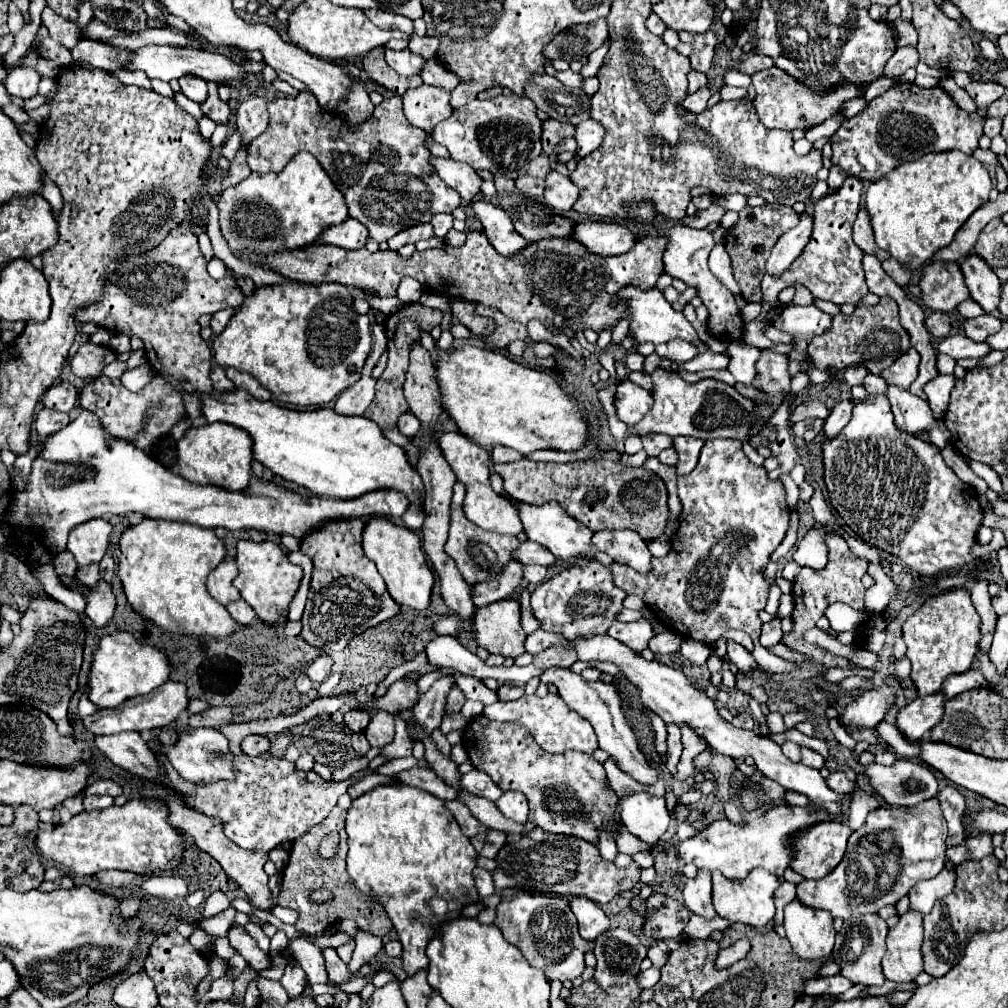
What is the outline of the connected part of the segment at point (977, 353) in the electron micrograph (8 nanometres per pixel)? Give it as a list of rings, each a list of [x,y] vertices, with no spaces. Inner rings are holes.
[[[965,334],[947,336],[937,344],[939,354],[947,354],[955,360],[959,358],[983,358],[991,348],[987,348],[987,342],[975,342],[969,340]]]

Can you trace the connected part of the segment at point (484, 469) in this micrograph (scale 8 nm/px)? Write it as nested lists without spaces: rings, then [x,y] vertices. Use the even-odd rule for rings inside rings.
[[[447,432],[447,434],[439,436],[439,446],[441,446],[445,458],[449,460],[451,470],[455,472],[457,480],[463,482],[465,488],[467,488],[467,496],[465,496],[465,502],[463,502],[465,516],[471,522],[475,522],[477,526],[481,526],[485,530],[491,530],[491,532],[501,532],[501,534],[523,532],[523,524],[519,520],[519,512],[515,510],[515,506],[507,498],[493,492],[493,488],[491,488],[491,482],[489,482],[489,472],[491,472],[489,470],[489,464],[491,464],[489,452],[483,446],[469,440],[467,436],[463,436],[461,432]],[[453,462],[455,462],[455,466],[453,466]]]

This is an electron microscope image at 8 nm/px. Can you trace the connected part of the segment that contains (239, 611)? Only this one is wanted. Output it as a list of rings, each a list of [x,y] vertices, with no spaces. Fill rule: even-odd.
[[[237,600],[237,602],[231,602],[227,606],[231,618],[237,622],[237,624],[251,624],[253,620],[257,620],[257,614],[253,612],[253,608],[245,602],[245,600]]]

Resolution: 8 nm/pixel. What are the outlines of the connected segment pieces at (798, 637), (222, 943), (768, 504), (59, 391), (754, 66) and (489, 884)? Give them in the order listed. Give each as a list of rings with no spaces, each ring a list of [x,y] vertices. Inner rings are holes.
[[[827,534],[825,536],[825,544],[829,548],[829,562],[823,570],[813,570],[813,568],[801,568],[801,572],[797,574],[795,582],[793,582],[793,630],[789,634],[783,636],[783,644],[789,646],[791,650],[797,648],[797,642],[803,640],[803,634],[807,630],[811,630],[815,626],[815,622],[825,614],[825,610],[835,604],[835,602],[845,602],[855,610],[867,612],[865,608],[865,600],[863,600],[863,560],[853,556],[853,552],[849,550],[847,542],[843,536],[839,534]]]
[[[218,937],[214,940],[213,953],[228,961],[234,956],[236,950],[232,948],[227,937]]]
[[[707,440],[703,450],[701,450],[701,456],[699,456],[699,462],[695,466],[695,470],[689,474],[689,476],[679,476],[679,498],[681,498],[681,504],[683,504],[683,512],[679,516],[679,528],[677,528],[677,534],[671,538],[671,552],[663,558],[655,558],[653,560],[653,572],[651,576],[641,576],[639,572],[635,572],[633,568],[627,568],[623,564],[611,564],[611,572],[613,572],[613,578],[615,578],[615,584],[619,588],[623,588],[627,594],[635,594],[635,596],[641,596],[645,600],[645,604],[653,610],[653,614],[671,630],[675,630],[677,634],[685,636],[685,638],[693,638],[697,642],[703,642],[703,644],[715,644],[723,634],[725,630],[743,630],[747,632],[753,642],[757,644],[759,642],[759,632],[761,632],[761,618],[759,618],[759,610],[765,608],[767,604],[767,592],[769,592],[769,584],[765,582],[763,578],[763,570],[769,562],[769,556],[773,554],[773,550],[781,544],[781,540],[785,538],[787,530],[789,530],[789,518],[791,518],[791,512],[785,504],[785,486],[781,480],[771,480],[767,476],[767,470],[763,466],[755,466],[745,454],[743,454],[743,444],[739,440]]]
[[[69,382],[53,384],[45,394],[43,394],[43,404],[53,410],[61,412],[71,412],[77,404],[77,390]]]
[[[747,54],[743,56],[743,60],[735,66],[739,72],[745,72],[745,74],[753,74],[753,72],[759,72],[759,70],[765,70],[765,68],[771,68],[773,66],[773,60],[771,56],[761,56],[761,54]]]
[[[475,868],[473,870],[473,878],[475,878],[475,888],[479,892],[481,898],[485,896],[491,896],[493,894],[493,880],[491,880],[491,874],[487,870],[481,870],[481,868]]]

